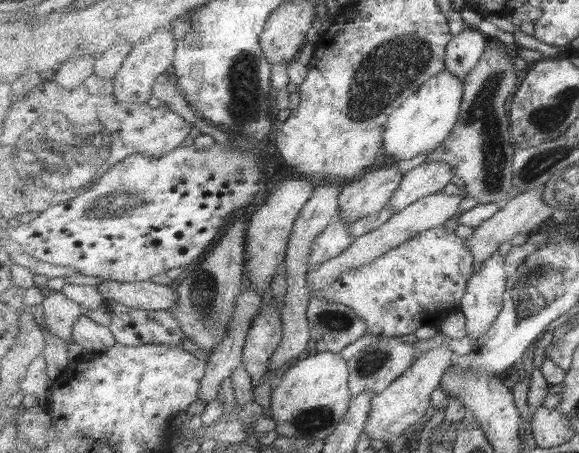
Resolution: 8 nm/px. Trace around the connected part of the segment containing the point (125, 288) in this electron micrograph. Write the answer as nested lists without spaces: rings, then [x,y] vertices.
[[[107,281],[97,285],[109,305],[123,304],[135,310],[169,310],[179,306],[179,294],[170,285],[152,281]]]

